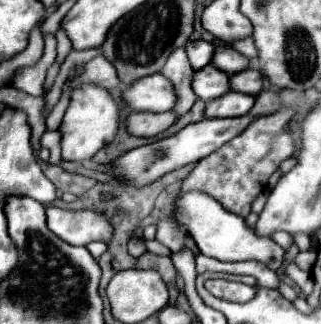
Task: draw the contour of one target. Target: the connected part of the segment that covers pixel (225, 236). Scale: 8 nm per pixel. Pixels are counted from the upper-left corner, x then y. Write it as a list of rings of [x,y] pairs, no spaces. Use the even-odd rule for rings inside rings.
[[[189,191],[183,193],[173,201],[173,217],[177,223],[181,223],[187,231],[189,237],[195,241],[197,249],[213,259],[219,261],[261,261],[265,263],[271,271],[277,271],[283,263],[283,249],[269,237],[257,237],[253,233],[253,227],[245,225],[245,219],[225,211],[211,195],[205,195],[203,191]]]

